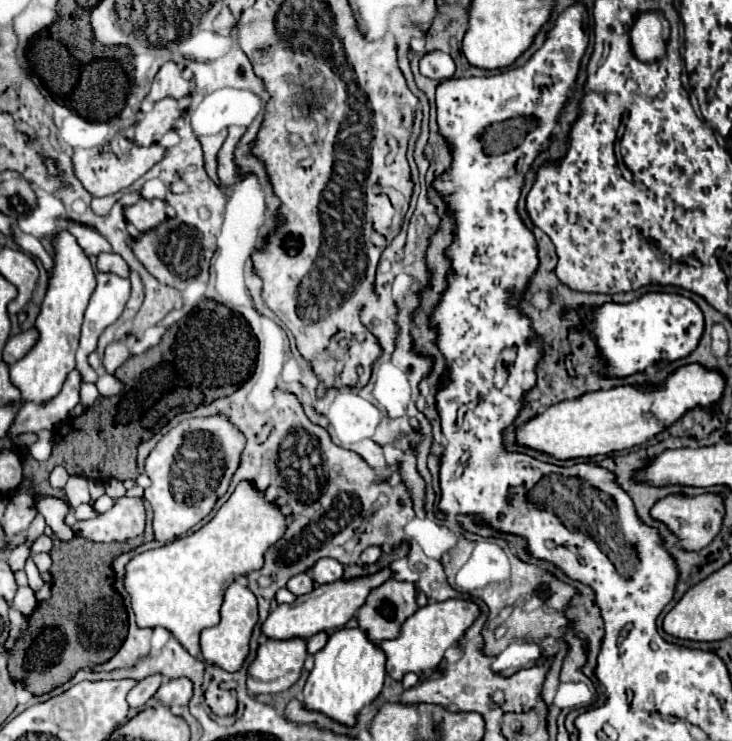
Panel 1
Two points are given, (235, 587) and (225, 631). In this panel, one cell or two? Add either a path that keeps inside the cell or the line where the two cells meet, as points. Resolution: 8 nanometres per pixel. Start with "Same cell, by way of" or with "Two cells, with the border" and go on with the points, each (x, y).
Same cell, by way of (225, 609)

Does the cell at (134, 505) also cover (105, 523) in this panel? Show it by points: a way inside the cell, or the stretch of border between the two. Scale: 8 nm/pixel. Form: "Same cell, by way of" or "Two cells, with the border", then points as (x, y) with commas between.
Same cell, by way of (119, 512)

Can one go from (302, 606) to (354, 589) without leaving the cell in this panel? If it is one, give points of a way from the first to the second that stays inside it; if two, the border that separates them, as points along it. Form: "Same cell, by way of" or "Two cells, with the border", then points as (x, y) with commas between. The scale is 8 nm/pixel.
Same cell, by way of (321, 600)

